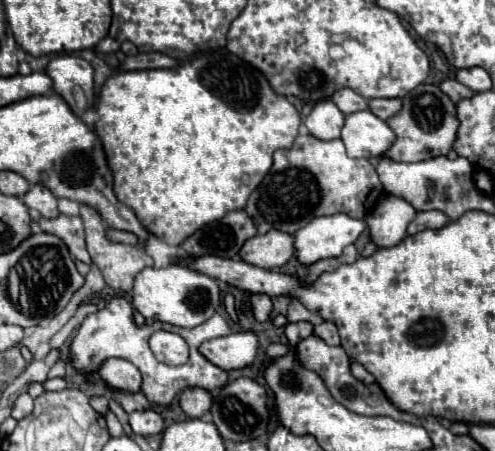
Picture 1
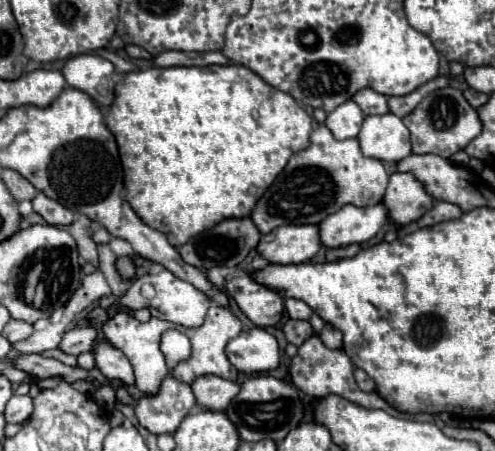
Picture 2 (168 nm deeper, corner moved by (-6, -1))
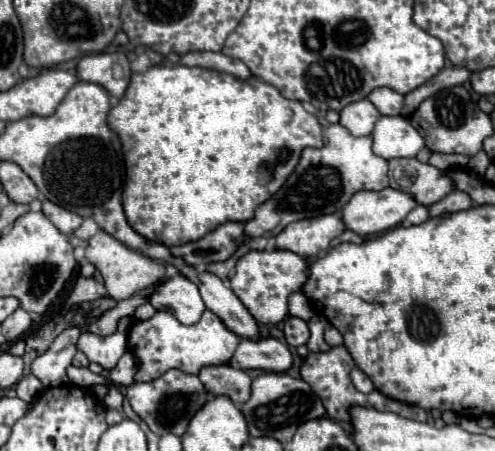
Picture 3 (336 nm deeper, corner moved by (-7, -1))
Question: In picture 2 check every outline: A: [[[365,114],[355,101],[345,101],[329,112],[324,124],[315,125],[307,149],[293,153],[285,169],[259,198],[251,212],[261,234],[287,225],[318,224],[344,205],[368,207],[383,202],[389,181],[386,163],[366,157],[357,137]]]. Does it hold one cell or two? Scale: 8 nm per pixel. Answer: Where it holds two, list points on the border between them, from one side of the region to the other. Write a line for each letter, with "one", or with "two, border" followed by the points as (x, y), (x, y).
A: two, border (325, 124), (336, 138), (356, 138)

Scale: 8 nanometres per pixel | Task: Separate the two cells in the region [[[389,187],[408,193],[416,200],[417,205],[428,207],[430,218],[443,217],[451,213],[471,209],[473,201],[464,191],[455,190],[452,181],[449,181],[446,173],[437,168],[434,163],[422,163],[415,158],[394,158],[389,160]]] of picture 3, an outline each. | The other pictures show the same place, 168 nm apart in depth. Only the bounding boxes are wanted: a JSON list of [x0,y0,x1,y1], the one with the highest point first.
[[389,158,455,205],[428,190,473,217]]

